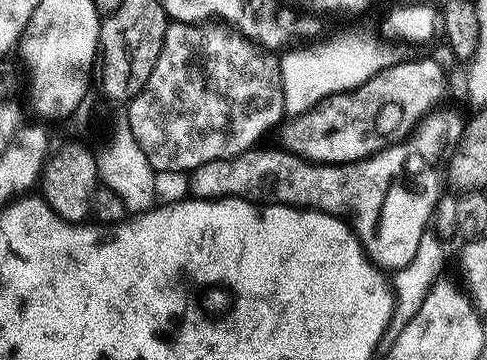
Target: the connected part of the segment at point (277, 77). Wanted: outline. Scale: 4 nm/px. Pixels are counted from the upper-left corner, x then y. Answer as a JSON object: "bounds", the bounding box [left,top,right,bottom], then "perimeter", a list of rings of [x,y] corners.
{"bounds":[124,21,286,175],"perimeter":[[[175,21],[167,24],[164,47],[160,51],[160,59],[156,63],[156,67],[152,67],[152,76],[148,79],[146,89],[140,91],[140,95],[133,97],[125,106],[126,117],[124,117],[125,124],[130,126],[136,143],[140,143],[144,155],[148,155],[148,163],[152,163],[154,170],[159,174],[183,173],[183,175],[186,175],[204,163],[212,163],[212,159],[229,157],[233,153],[243,153],[244,151],[255,148],[255,146],[261,142],[258,140],[260,140],[270,128],[273,130],[275,126],[283,120],[284,114],[286,113],[284,91],[282,90],[282,71],[279,65],[280,61],[277,56],[274,56],[275,54],[273,52],[259,47],[251,38],[222,23],[186,24],[183,21]]]}

